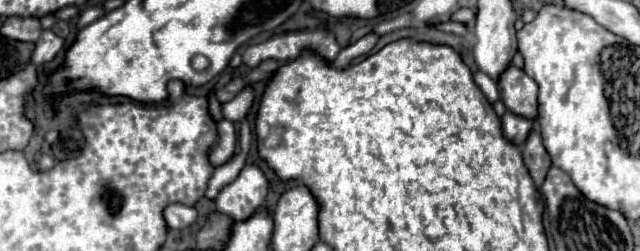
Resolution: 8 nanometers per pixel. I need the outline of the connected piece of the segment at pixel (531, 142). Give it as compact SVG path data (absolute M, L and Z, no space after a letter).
M530 131L526 143L520 147L522 151L522 157L524 157L524 163L536 183L536 187L542 185L544 177L546 177L546 171L550 169L550 157L544 149L544 143L542 143L542 137L538 131Z

